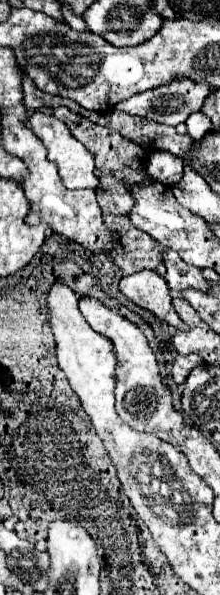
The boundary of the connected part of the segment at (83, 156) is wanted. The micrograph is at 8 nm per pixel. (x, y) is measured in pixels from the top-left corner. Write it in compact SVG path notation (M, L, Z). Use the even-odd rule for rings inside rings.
M35 111L25 119L25 125L43 141L43 145L47 149L47 157L49 157L49 161L57 163L59 175L67 189L95 189L97 187L99 179L93 173L91 151L85 145L81 145L81 141L77 141L73 135L69 135L69 127L63 121L57 121L57 117L53 117L53 115Z

